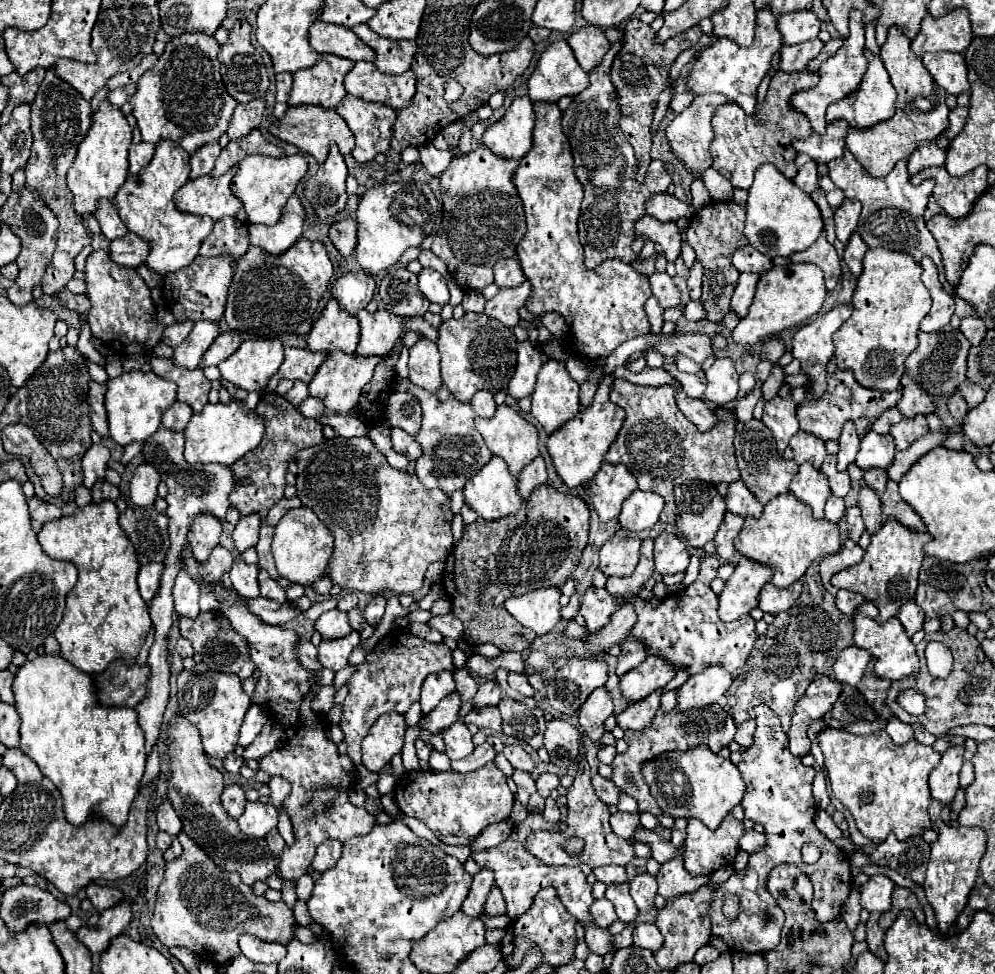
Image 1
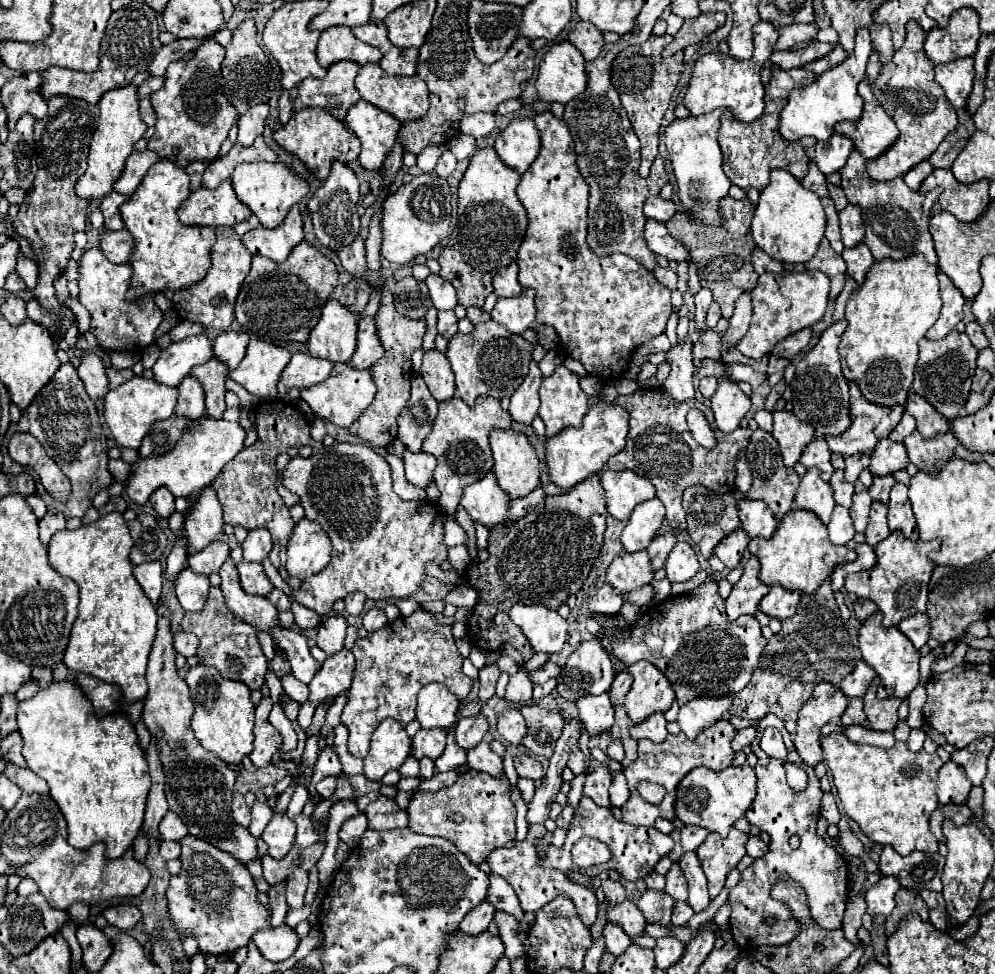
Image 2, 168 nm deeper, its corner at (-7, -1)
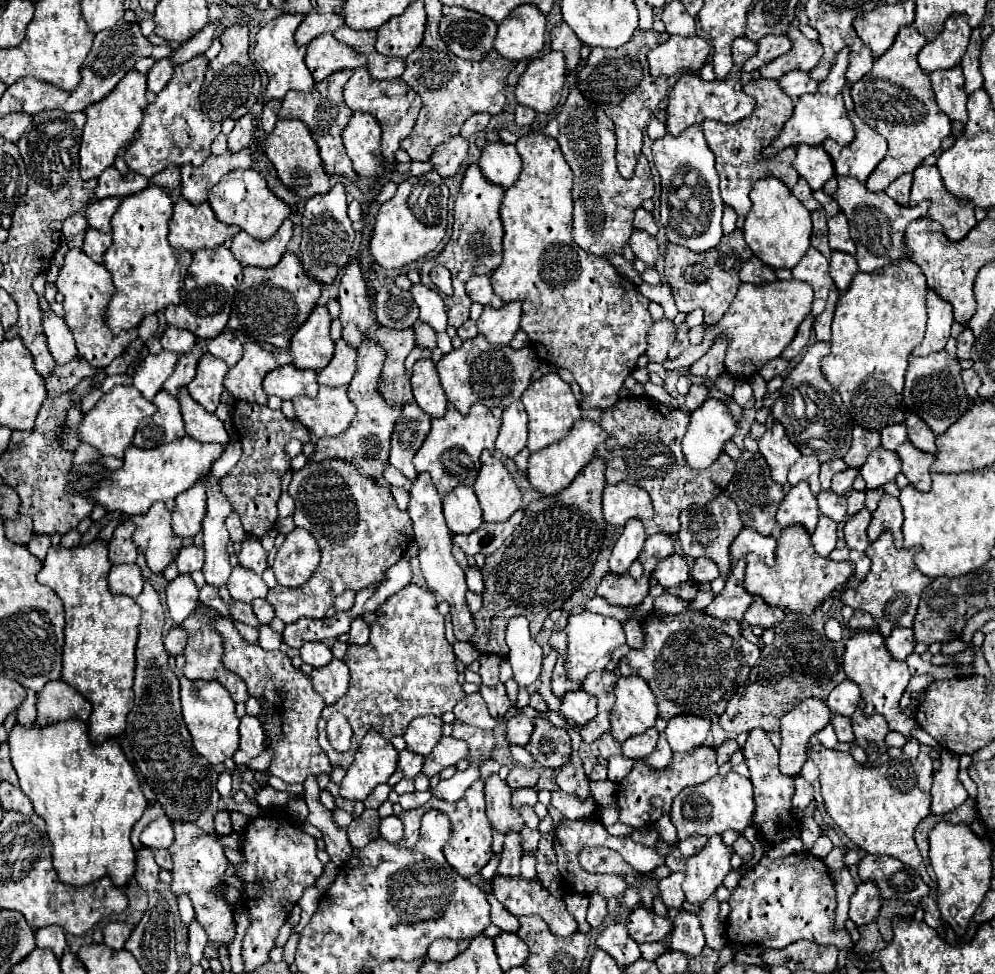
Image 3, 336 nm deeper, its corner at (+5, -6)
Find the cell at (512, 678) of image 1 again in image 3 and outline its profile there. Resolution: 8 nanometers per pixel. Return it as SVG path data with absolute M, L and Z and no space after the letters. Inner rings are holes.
M499 682L495 686L481 686L479 692L485 698L487 708L489 708L489 714L493 718L503 718L505 712L511 708L511 700L507 696L507 690L505 690L505 684L503 682Z

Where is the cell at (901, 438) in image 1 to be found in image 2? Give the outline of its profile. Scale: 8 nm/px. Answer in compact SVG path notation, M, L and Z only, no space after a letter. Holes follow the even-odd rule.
M913 431L905 439L909 461L929 475L937 475L947 465L947 461L955 455L957 445L959 441L953 437L953 433L945 433L933 439L923 439L917 431Z

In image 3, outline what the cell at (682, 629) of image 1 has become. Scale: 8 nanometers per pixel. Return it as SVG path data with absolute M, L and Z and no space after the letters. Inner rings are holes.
M699 610L663 616L649 614L643 618L641 628L645 644L621 658L619 672L623 676L635 674L645 678L657 698L659 716L665 720L677 714L721 716L737 686L747 680L759 658L759 648L741 636L741 624L737 620L717 622L717 618ZM659 658L661 664L657 664Z

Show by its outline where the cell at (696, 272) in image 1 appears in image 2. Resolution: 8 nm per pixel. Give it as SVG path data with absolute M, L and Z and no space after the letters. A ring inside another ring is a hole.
M703 289L695 295L695 329L699 333L705 333L709 327L705 325L705 317L707 317L707 309L713 303L713 297L709 293L709 289Z

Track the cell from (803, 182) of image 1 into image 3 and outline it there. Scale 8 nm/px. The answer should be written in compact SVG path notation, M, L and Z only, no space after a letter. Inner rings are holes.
M799 178L797 186L795 186L791 192L805 204L805 208L809 208L809 210L817 210L817 208L821 208L821 204L813 198L813 190L811 190L809 184L805 182L805 178Z

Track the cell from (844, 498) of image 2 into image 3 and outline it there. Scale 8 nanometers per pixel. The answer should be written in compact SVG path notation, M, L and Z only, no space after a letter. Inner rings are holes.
M821 490L817 494L817 502L819 502L823 516L833 518L835 522L845 520L845 512L847 512L847 498L845 496L835 494L833 490Z

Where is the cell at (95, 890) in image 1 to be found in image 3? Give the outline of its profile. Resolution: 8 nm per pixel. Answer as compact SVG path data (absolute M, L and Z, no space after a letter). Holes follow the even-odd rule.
M107 922L103 926L103 938L105 938L105 944L113 950L121 950L125 940L129 938L131 934L131 928L125 924L125 922Z

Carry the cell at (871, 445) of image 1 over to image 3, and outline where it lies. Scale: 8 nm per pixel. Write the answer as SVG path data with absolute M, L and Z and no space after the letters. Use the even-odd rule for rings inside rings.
M877 448L869 454L867 462L863 464L863 468L859 470L863 480L867 482L867 488L881 488L883 484L895 480L895 476L899 474L901 468L901 460L895 452L885 450L885 448Z

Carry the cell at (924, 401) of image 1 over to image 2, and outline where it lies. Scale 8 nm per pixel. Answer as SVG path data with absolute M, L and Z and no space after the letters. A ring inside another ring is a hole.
M913 391L909 393L905 411L915 417L917 431L925 439L931 439L931 437L937 437L937 435L943 435L949 431L949 421L945 417L941 417L941 413L937 413L937 409L933 405L929 405L921 395L917 395Z

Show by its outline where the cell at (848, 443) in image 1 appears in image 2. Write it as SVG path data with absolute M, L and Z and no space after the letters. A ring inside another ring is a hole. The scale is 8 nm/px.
M851 455L845 457L845 479L849 483L857 483L859 473L869 467L869 455Z

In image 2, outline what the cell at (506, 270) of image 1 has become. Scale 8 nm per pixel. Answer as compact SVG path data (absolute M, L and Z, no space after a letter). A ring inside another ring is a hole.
M513 261L493 277L493 291L497 293L497 297L517 297L523 291L517 281L517 271L517 263Z

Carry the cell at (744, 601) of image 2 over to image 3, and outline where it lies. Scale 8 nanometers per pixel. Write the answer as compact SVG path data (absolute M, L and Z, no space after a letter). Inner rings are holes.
M737 560L737 564L731 568L723 592L715 596L715 600L705 608L705 612L723 622L729 618L741 620L745 610L753 602L753 596L743 588L743 574L745 574L745 560Z

